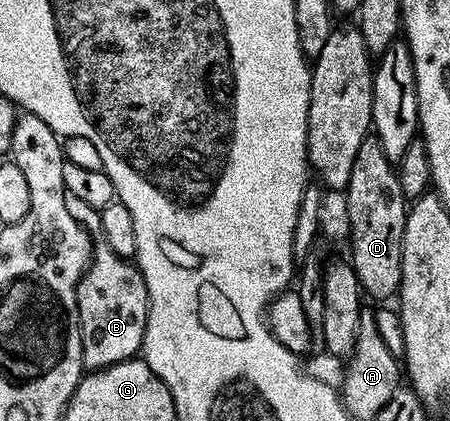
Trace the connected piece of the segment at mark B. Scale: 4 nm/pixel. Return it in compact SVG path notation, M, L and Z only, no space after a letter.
M68 192L65 198L65 206L69 210L69 215L73 218L77 218L77 222L81 227L91 235L91 263L89 267L83 271L83 277L79 280L79 285L77 286L77 310L79 311L79 329L81 330L81 346L83 347L83 367L87 372L97 372L100 368L108 368L113 366L117 362L125 362L132 358L138 357L140 355L143 346L143 335L145 334L145 326L147 325L147 291L145 290L145 284L141 284L141 277L143 277L142 272L139 271L138 267L133 270L127 268L127 272L123 270L123 266L111 262L111 255L115 252L113 246L109 246L109 242L105 242L105 230L101 226L101 218L99 217L99 209L89 206L86 202L77 198L77 194Z

